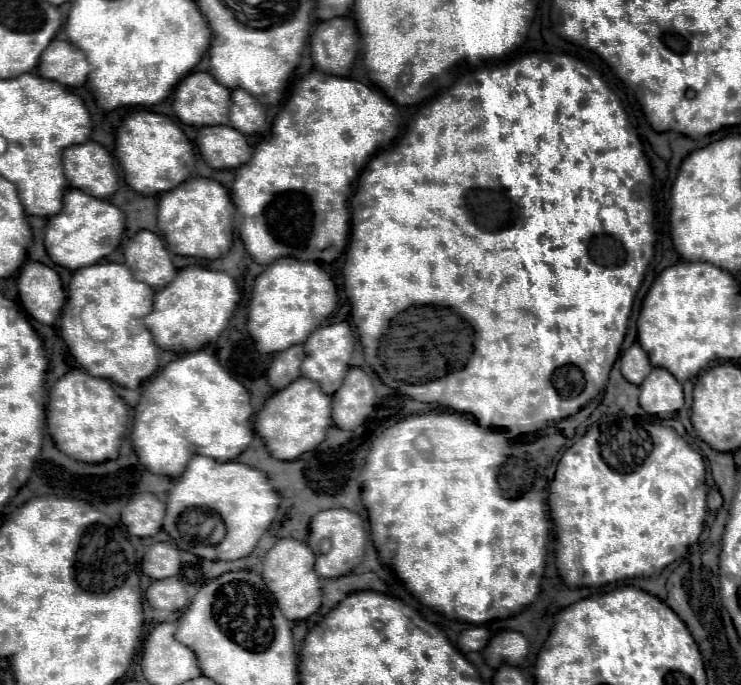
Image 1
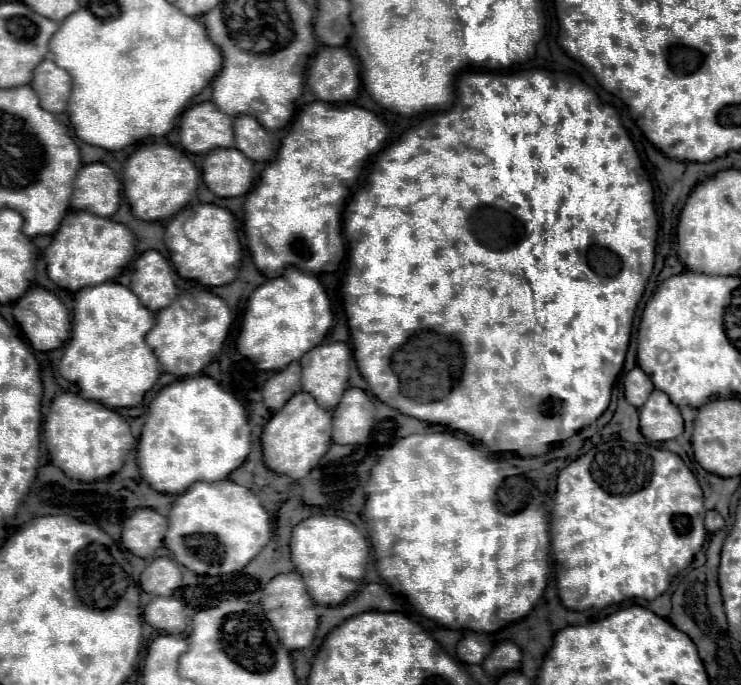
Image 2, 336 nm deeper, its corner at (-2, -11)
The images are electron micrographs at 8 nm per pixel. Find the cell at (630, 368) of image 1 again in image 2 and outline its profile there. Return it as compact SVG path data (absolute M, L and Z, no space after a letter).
M635 366L633 370L629 370L627 374L625 374L625 398L627 398L627 402L629 404L633 404L633 406L643 406L645 404L645 400L647 400L647 396L653 392L653 384L651 384L651 380L649 380L649 376L639 368L639 366Z

